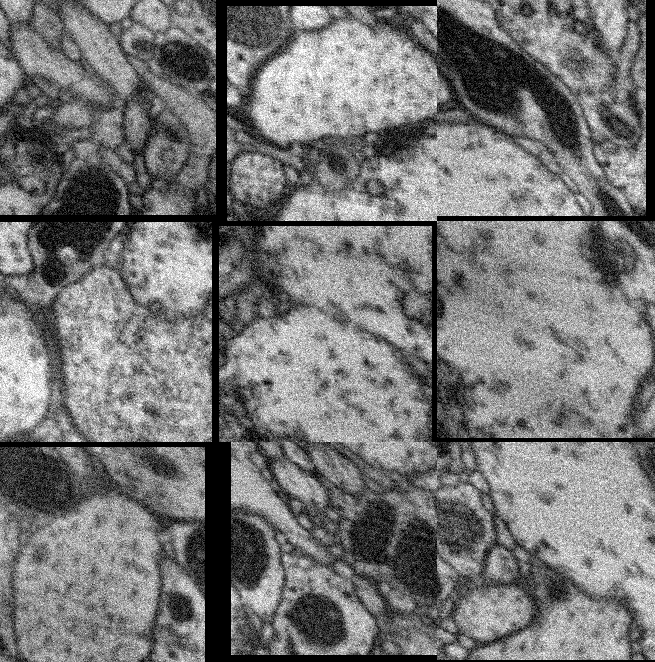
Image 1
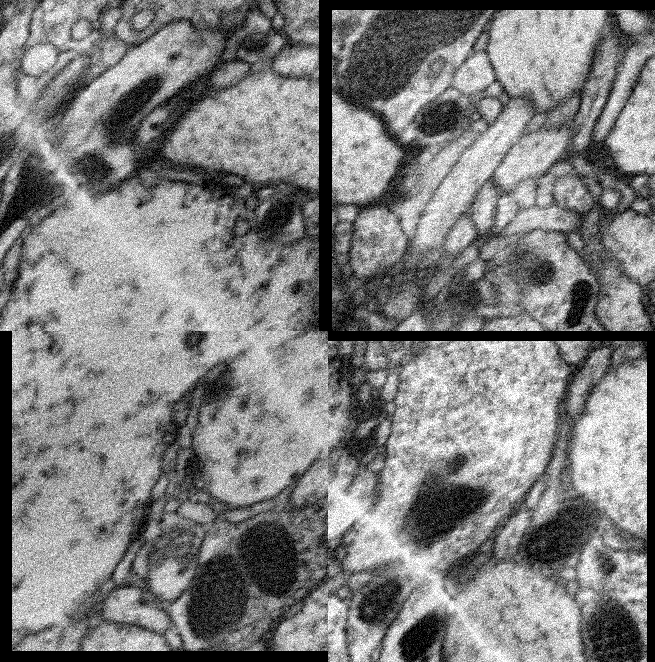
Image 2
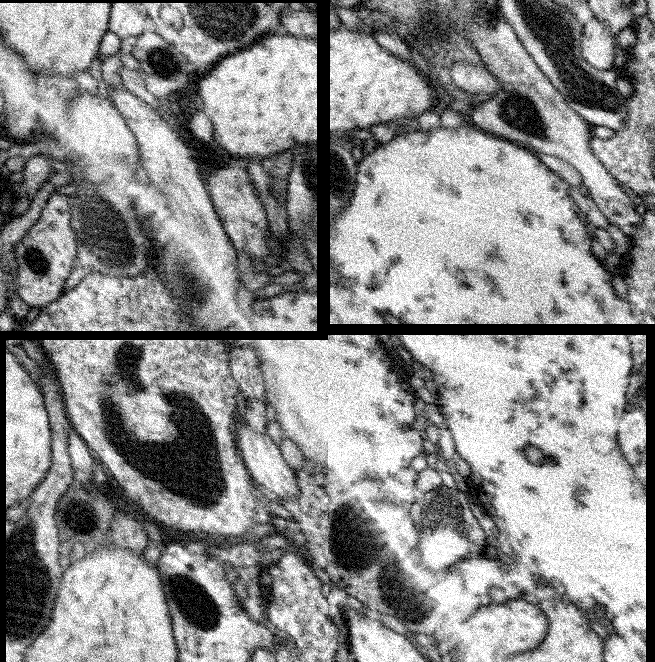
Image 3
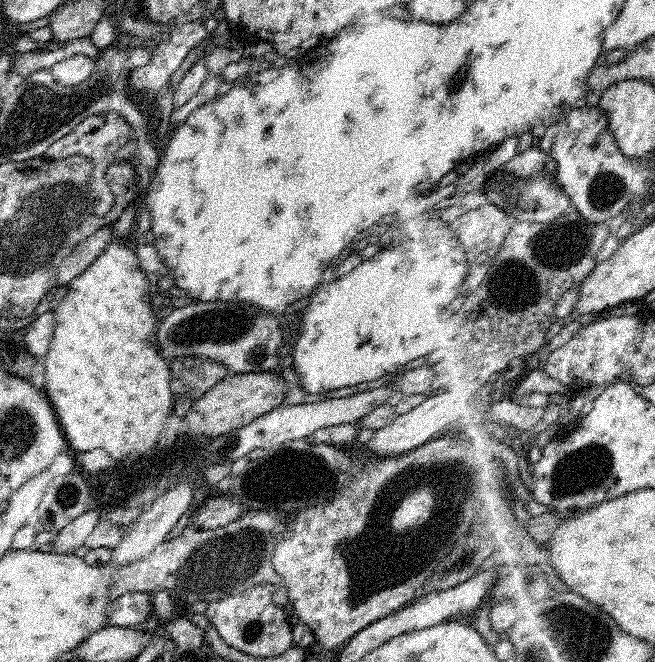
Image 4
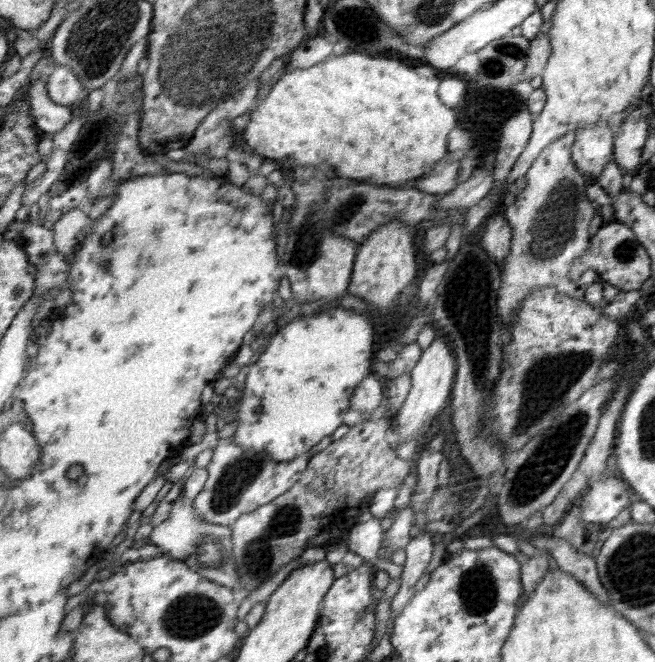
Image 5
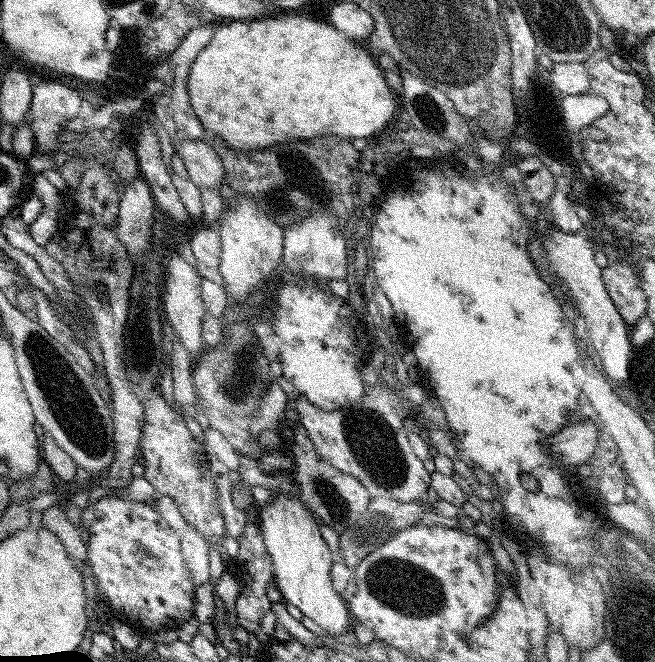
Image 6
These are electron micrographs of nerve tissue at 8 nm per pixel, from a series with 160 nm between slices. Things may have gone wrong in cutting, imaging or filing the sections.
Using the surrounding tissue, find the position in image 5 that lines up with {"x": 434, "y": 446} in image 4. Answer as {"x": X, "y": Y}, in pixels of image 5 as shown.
{"x": 436, "y": 434}

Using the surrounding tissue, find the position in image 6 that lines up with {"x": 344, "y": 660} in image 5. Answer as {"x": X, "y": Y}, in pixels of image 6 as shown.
{"x": 249, "y": 613}

